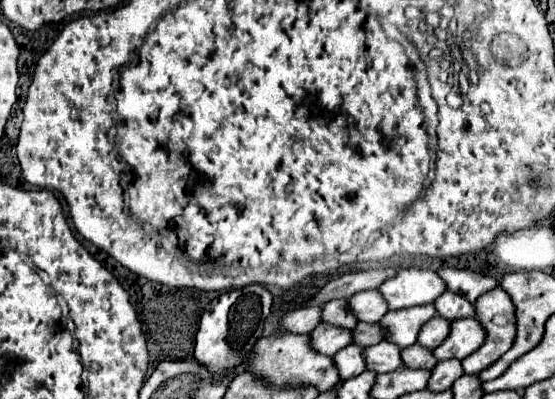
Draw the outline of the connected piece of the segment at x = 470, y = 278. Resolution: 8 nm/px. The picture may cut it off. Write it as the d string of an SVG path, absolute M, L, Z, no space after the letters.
M441 269L441 271L437 271L437 275L445 281L447 291L457 293L457 295L469 299L471 303L481 293L487 293L493 287L497 287L495 279L475 273L475 271L467 271L467 269Z

